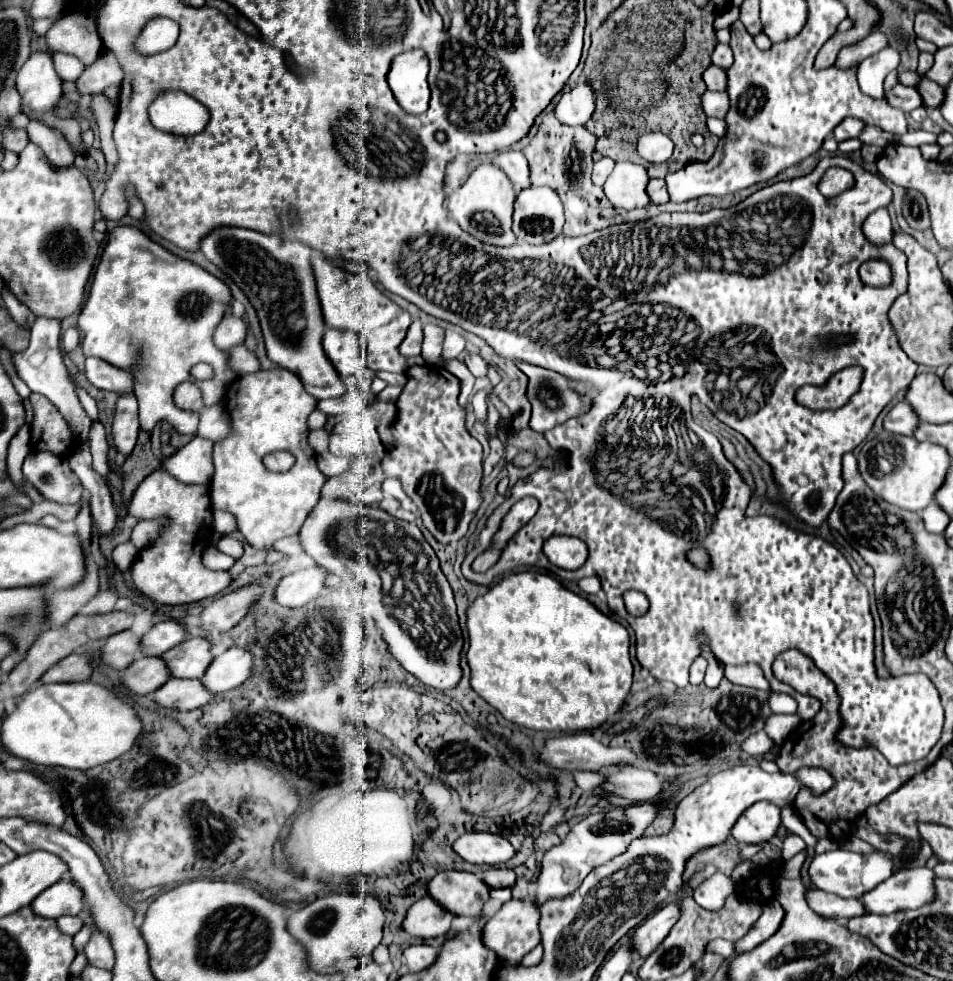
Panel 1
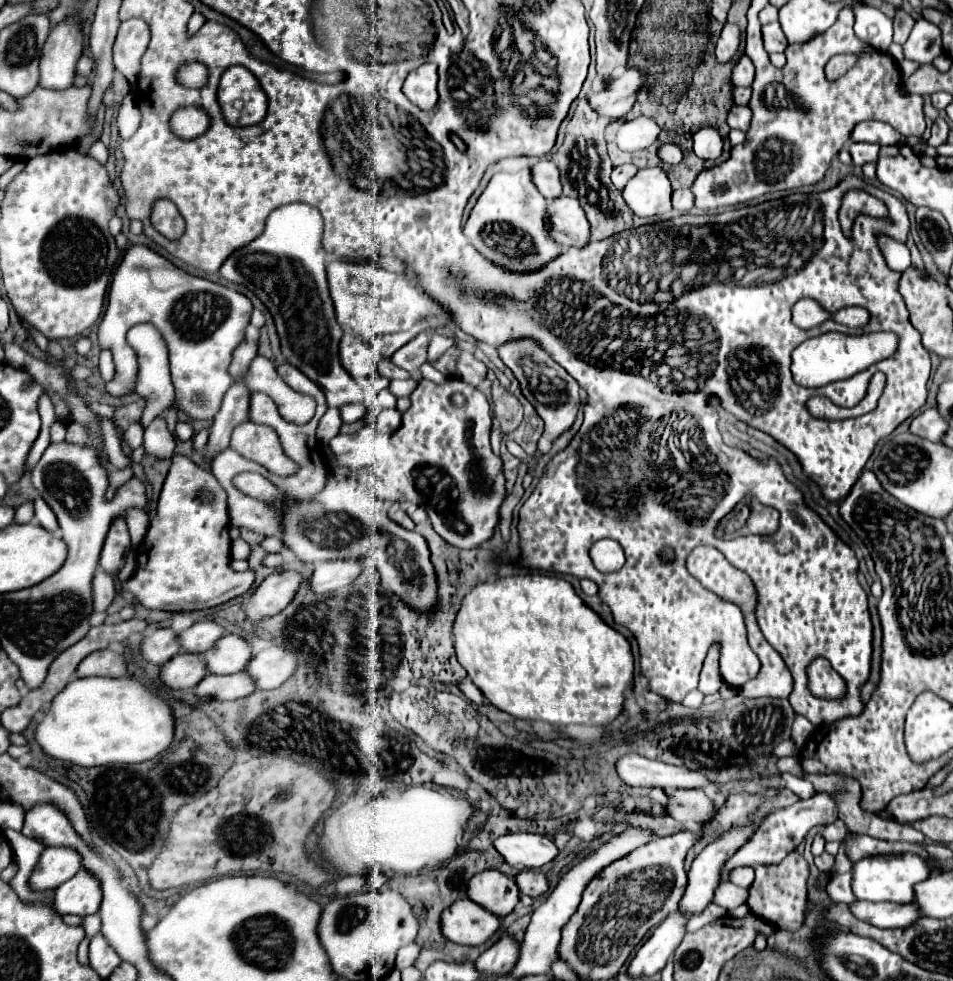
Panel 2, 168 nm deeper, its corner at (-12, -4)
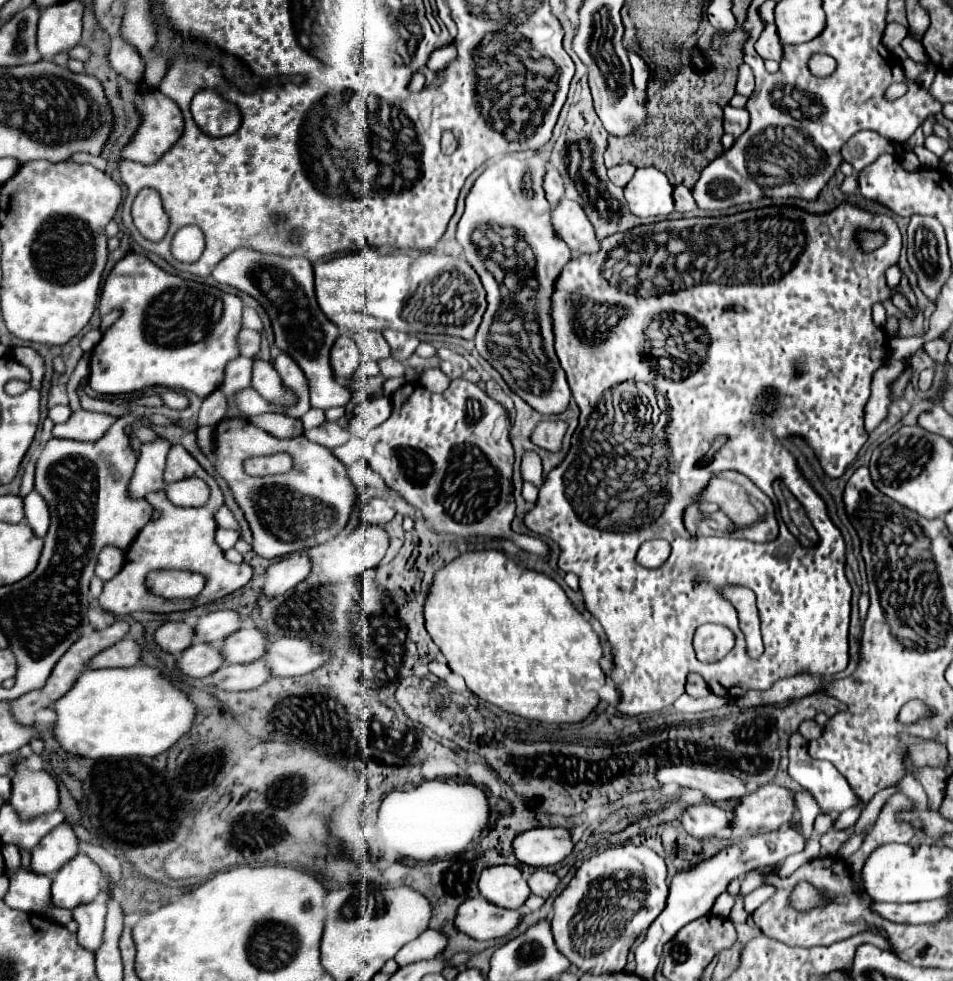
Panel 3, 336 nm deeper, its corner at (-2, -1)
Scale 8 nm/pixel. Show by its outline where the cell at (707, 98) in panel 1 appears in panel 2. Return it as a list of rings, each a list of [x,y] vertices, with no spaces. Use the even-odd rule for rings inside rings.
[[[732,106],[728,112],[728,126],[746,132],[750,128],[750,120],[752,120],[752,112],[748,106]]]

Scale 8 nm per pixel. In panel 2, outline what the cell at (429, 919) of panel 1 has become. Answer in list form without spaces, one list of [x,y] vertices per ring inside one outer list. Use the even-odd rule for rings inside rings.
[[[472,900],[454,902],[444,910],[444,936],[456,944],[478,946],[488,942],[500,928],[500,916]]]

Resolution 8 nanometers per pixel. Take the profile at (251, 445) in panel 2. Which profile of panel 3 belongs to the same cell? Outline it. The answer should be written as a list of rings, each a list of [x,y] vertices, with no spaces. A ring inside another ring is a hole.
[[[222,419],[216,425],[216,471],[226,479],[230,485],[230,491],[236,497],[236,503],[246,515],[246,521],[250,523],[252,535],[254,535],[254,551],[266,559],[284,557],[296,551],[306,551],[316,545],[322,545],[330,539],[334,539],[346,525],[348,517],[352,517],[354,507],[358,505],[358,491],[346,471],[346,467],[332,455],[330,449],[310,443],[304,435],[294,439],[276,439],[270,433],[254,427],[250,421],[244,419]],[[280,451],[288,451],[294,457],[294,471],[286,475],[268,475],[268,477],[250,477],[244,473],[242,463],[250,457],[264,457],[274,455]]]

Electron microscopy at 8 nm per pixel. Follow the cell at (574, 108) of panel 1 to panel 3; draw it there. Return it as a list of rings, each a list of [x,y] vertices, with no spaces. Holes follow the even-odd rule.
[[[630,53],[630,65],[632,65],[632,83],[634,83],[634,89],[638,93],[642,93],[646,89],[646,83],[648,83],[648,77],[650,77],[650,69],[644,63],[644,59],[634,55],[634,53]]]

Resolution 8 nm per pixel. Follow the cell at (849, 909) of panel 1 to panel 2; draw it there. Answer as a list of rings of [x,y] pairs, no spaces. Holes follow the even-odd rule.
[[[854,902],[850,904],[856,918],[866,920],[878,928],[906,928],[922,918],[916,904],[892,904],[892,902]]]

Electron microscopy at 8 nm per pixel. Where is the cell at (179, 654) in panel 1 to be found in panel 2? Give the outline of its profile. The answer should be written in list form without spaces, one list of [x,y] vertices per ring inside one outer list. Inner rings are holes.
[[[226,634],[220,642],[206,652],[210,674],[236,674],[246,668],[252,658],[248,642],[236,634]]]

